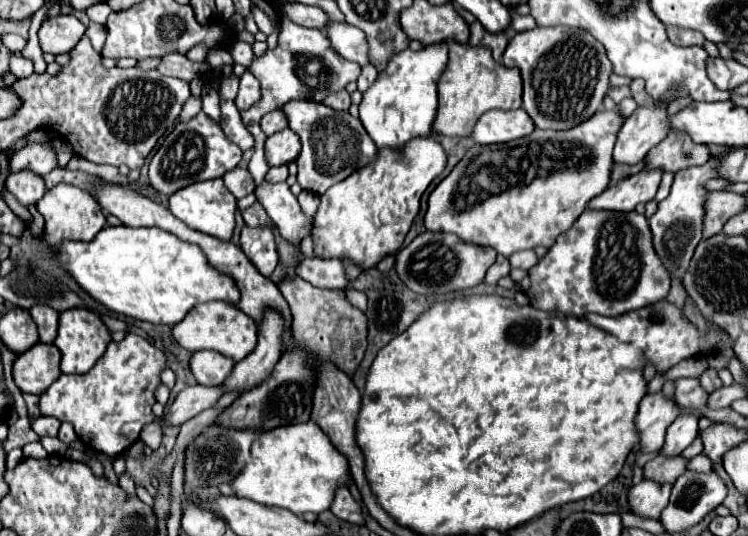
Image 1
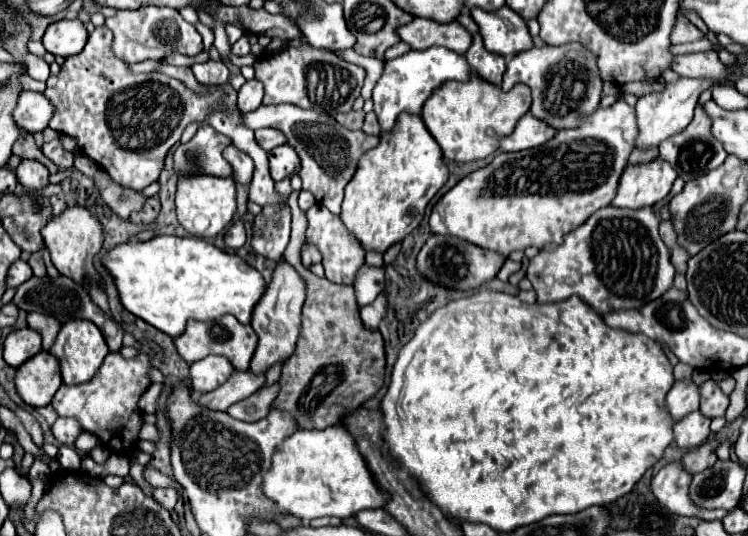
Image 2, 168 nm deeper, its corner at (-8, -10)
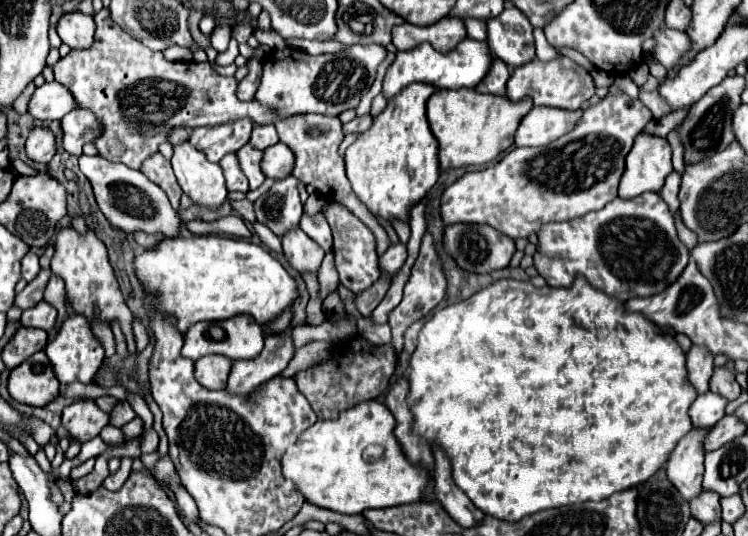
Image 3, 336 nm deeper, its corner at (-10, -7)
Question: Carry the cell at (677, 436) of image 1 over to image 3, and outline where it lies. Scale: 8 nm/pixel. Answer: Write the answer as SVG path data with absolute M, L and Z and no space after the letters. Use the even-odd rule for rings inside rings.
M706 392L698 396L688 410L692 428L712 428L724 416L724 408L726 408L726 400L722 400L714 392Z

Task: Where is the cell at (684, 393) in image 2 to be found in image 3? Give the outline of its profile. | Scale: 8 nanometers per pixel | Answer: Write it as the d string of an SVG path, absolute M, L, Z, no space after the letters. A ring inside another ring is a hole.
M690 348L686 356L688 380L698 394L708 392L708 380L712 376L712 362L714 358L710 358L708 352L702 352L702 348Z

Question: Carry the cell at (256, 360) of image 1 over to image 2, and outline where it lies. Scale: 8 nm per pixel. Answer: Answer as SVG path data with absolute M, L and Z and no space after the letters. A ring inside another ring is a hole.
M280 259L274 269L274 277L272 277L270 285L252 315L252 327L258 335L258 347L250 361L250 371L264 373L276 361L286 359L294 353L294 347L296 347L296 341L300 335L300 313L302 313L304 299L306 299L306 283L304 283L302 275L286 259Z

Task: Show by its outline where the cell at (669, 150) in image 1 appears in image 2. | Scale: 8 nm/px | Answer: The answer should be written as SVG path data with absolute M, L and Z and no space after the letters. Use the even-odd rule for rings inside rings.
M700 103L696 107L696 113L694 113L692 123L684 131L680 131L680 135L674 135L674 139L666 139L664 143L660 143L660 157L664 161L668 161L678 171L678 175L684 181L696 179L696 177L700 177L700 175L716 169L728 157L728 153L724 151L722 143L718 139L714 139L710 125L712 125L712 121L708 119L708 113L704 111L704 105Z

